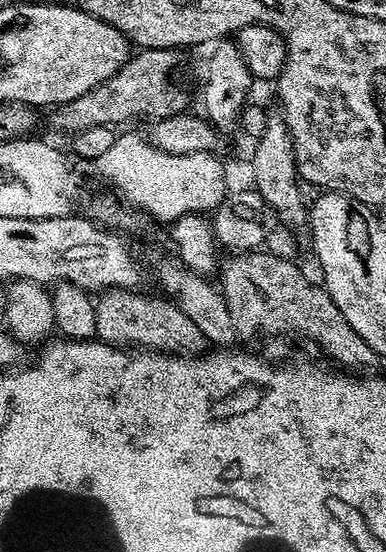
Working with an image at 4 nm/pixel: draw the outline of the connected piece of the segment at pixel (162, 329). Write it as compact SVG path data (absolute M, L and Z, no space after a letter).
M106 289L95 298L95 336L108 345L117 347L143 347L148 351L200 351L206 340L197 324L184 315L171 300L147 297L131 289Z

